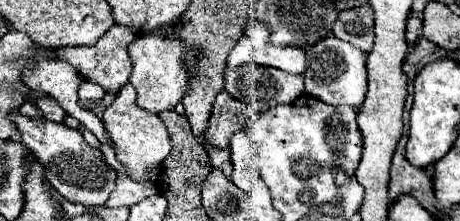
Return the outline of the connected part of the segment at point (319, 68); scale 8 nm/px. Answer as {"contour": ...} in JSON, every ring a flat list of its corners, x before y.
{"contour":[[329,34,323,40,317,40,305,54,307,68,303,72,305,76,305,92,309,96,315,96,327,104,339,106,347,104,351,108,359,108,367,94,367,70,365,70,365,52,359,52,353,44,347,44,345,40,339,40,337,36]]}

